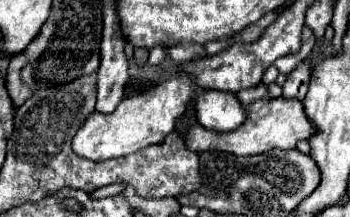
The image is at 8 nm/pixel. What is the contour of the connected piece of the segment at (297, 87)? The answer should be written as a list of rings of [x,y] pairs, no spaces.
[[[302,61],[292,73],[288,73],[286,83],[282,85],[284,91],[282,97],[302,101],[308,91],[308,81],[310,81],[310,61]]]

